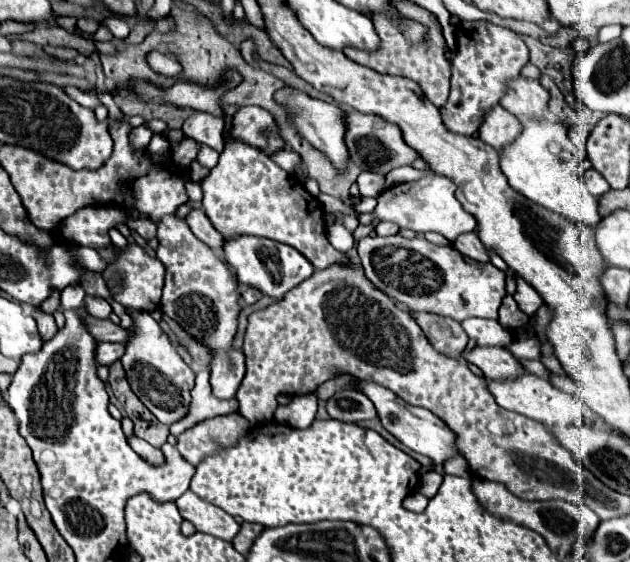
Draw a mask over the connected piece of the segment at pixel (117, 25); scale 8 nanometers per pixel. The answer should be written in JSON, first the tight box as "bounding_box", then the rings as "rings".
{"bounding_box":[99,16,131,38],"rings":[[[107,16],[107,18],[103,18],[99,24],[105,26],[115,38],[125,38],[125,36],[129,34],[129,30],[131,30],[129,24],[127,24],[127,20],[117,18],[117,16]]]}

